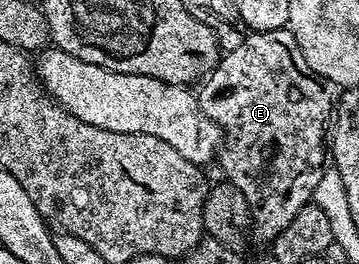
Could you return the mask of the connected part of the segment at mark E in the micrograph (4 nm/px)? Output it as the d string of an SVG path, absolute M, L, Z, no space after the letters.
M288 29L279 31L254 31L246 34L243 45L239 45L235 49L222 54L221 58L217 61L216 69L209 72L207 78L200 84L200 87L201 91L198 90L196 92L196 97L197 104L201 106L201 112L207 118L213 119L217 123L217 126L221 128L223 146L219 151L219 163L221 159L221 167L225 170L224 178L232 183L235 189L239 189L239 193L243 193L243 197L247 197L247 205L249 206L249 214L251 216L252 238L254 235L257 239L272 241L279 233L283 233L283 229L287 229L287 225L291 225L295 213L299 213L299 209L303 209L309 204L313 198L313 191L319 185L319 177L327 163L327 120L334 114L335 96L338 94L339 88L331 81L320 79L309 68L307 61L303 57L303 53L299 49L299 45L295 41L295 37Z

